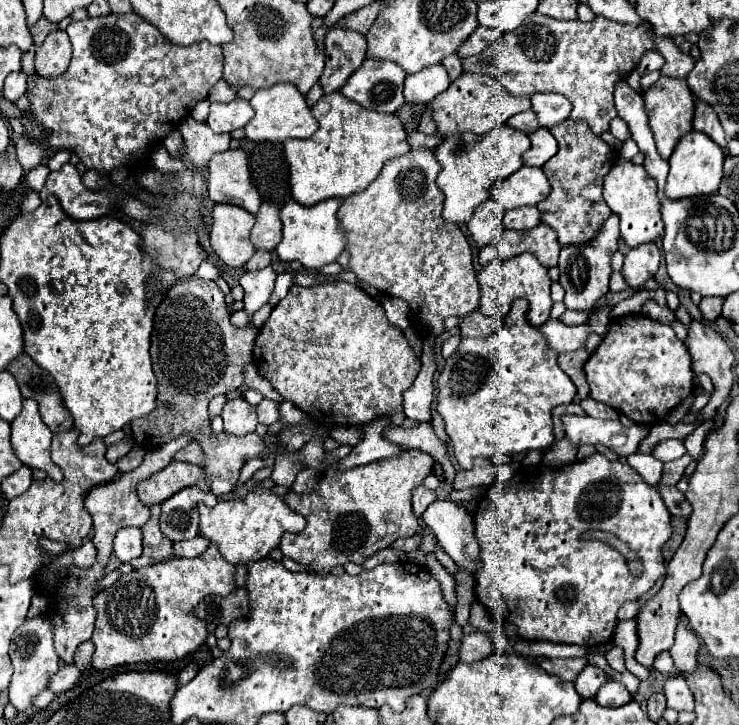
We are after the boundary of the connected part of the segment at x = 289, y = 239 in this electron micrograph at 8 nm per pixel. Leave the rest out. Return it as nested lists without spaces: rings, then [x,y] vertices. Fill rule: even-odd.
[[[328,198],[328,200],[322,200],[320,204],[314,204],[314,206],[302,206],[296,200],[288,200],[280,208],[280,218],[284,224],[284,236],[282,236],[282,242],[276,246],[278,258],[282,262],[298,260],[308,270],[316,270],[324,264],[336,262],[338,254],[346,246],[346,238],[338,230],[338,218],[336,218],[340,204],[342,202],[338,198]]]

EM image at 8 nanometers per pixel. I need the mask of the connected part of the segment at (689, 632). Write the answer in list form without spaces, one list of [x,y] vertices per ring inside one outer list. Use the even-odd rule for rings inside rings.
[[[680,620],[678,628],[676,628],[676,642],[670,648],[670,654],[672,654],[674,662],[676,662],[676,666],[680,666],[686,672],[692,670],[696,666],[698,646],[700,646],[700,640],[694,634],[694,630],[684,620]]]

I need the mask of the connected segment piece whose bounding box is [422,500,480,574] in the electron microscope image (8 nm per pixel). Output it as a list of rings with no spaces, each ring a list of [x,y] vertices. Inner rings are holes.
[[[434,500],[422,514],[422,520],[458,566],[466,568],[470,574],[478,570],[480,552],[474,536],[474,520],[462,504]]]

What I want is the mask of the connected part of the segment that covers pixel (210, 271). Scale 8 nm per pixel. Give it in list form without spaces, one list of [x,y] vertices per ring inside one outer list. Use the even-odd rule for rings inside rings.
[[[204,260],[204,262],[200,264],[200,268],[198,268],[198,272],[196,272],[194,276],[200,276],[200,278],[212,278],[212,280],[216,280],[216,278],[220,278],[220,276],[222,276],[222,270],[220,270],[216,264],[212,264],[210,260]]]

